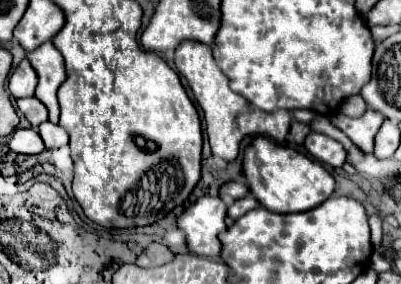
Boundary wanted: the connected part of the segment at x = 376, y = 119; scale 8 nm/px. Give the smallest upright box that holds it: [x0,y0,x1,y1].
[332,108,384,152]

